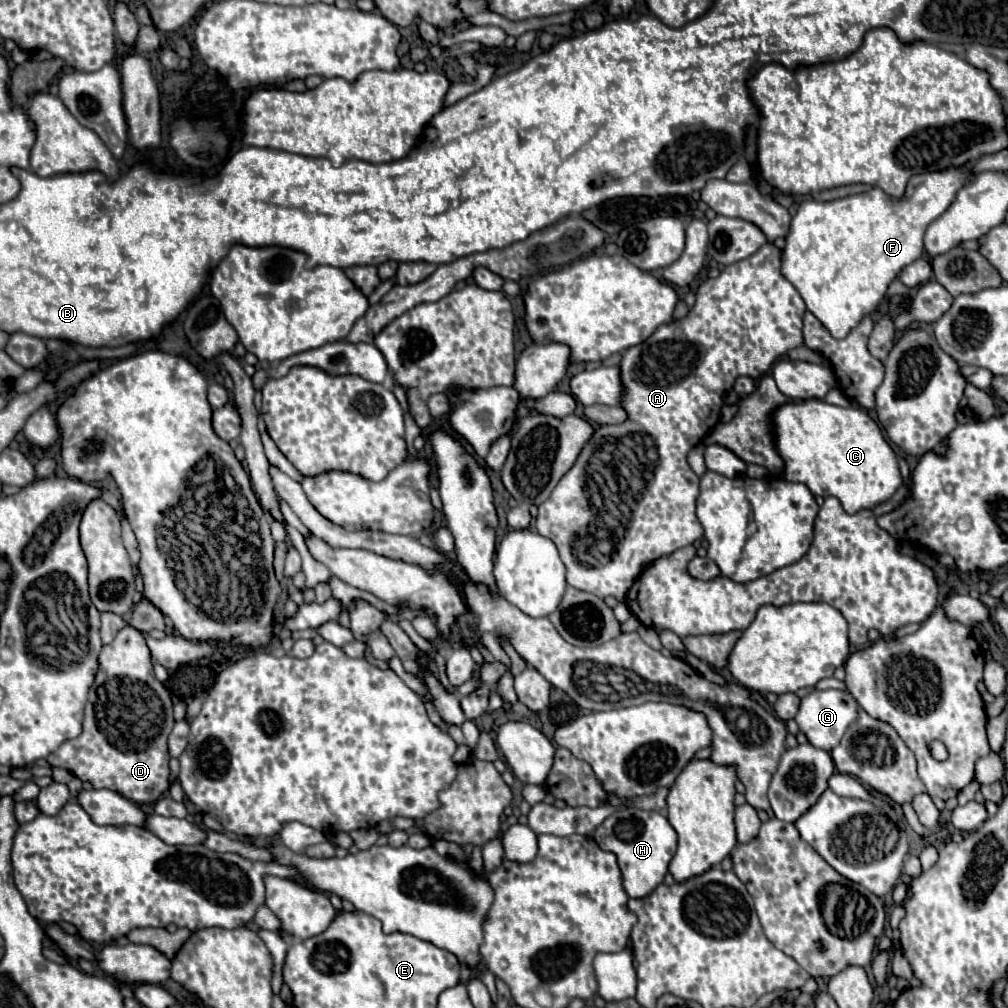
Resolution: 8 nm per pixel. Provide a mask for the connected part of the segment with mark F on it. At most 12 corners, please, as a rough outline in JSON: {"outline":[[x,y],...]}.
{"outline":[[970,177],[802,201],[782,275],[844,339]]}

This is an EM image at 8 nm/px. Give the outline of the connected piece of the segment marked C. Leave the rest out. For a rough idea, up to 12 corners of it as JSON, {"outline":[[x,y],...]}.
{"outline":[[858,407],[774,411],[784,479],[848,513],[886,503],[898,457]]}

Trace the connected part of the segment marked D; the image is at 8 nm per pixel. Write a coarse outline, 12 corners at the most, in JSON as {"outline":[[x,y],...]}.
{"outline":[[126,625],[102,647],[84,731],[48,763],[152,803],[170,691]]}

